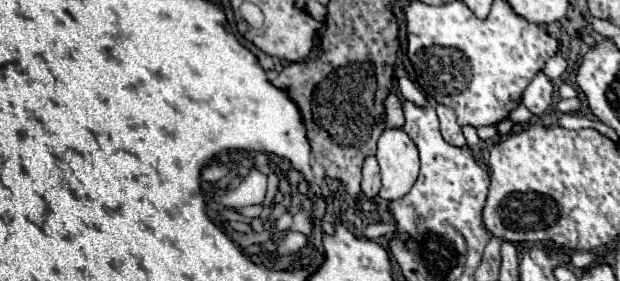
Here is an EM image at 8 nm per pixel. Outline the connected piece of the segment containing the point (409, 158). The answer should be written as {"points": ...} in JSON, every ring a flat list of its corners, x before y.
{"points":[[386,128,378,138,376,160,380,166,380,198,398,200,418,178,418,150,408,134,400,128]]}

